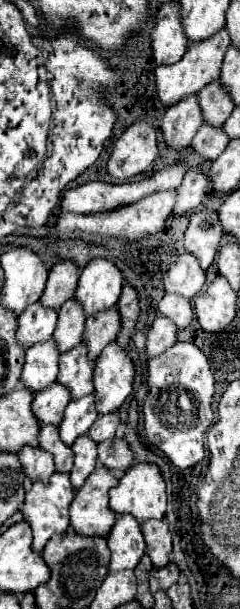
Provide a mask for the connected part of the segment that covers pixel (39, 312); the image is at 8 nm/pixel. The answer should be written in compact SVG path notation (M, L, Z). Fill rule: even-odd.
M41 301L31 303L19 315L17 339L25 347L35 345L35 341L47 341L47 337L53 335L57 325L57 309L47 309L45 305L39 305L39 303Z

